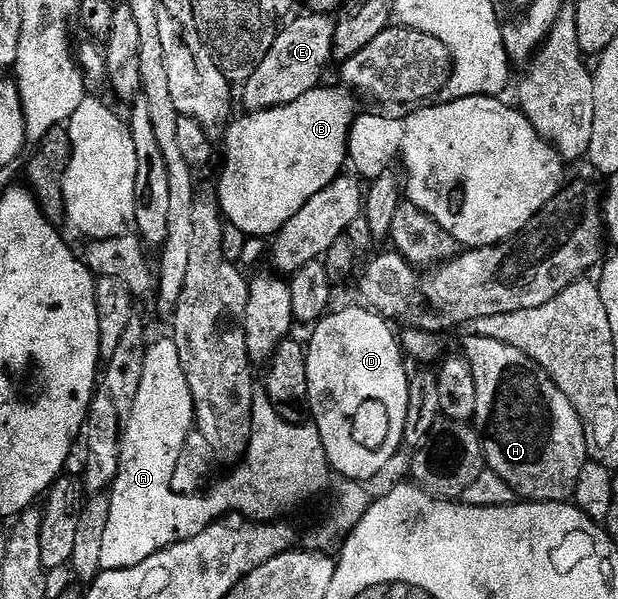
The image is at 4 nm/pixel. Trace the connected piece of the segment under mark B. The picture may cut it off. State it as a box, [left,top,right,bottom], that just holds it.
[215,87,359,238]

